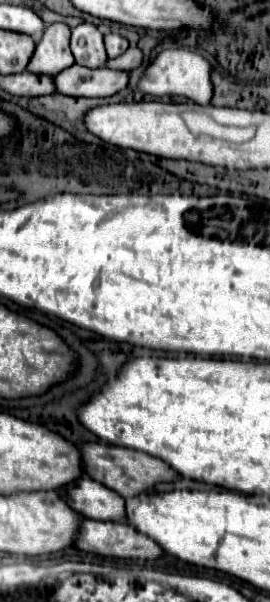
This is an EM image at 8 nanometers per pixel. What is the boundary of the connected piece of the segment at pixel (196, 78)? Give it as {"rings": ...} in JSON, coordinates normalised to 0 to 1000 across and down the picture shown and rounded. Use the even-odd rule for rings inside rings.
{"rings":[[[681,76],[615,80],[578,93],[578,100],[563,100],[533,113],[511,133],[511,150],[556,159],[689,159],[696,166],[756,176],[756,173],[778,173],[778,163],[793,153],[778,123],[785,123],[785,106],[726,83],[681,80]]]}

